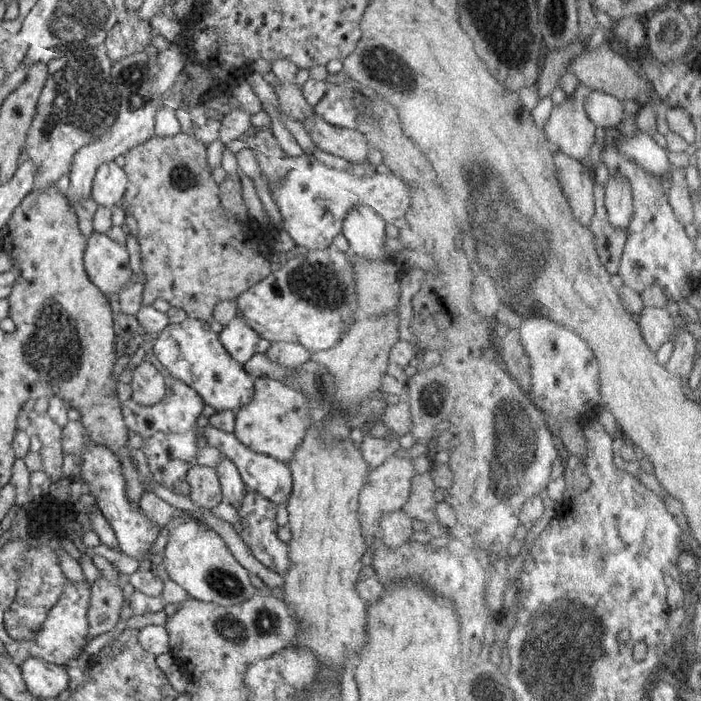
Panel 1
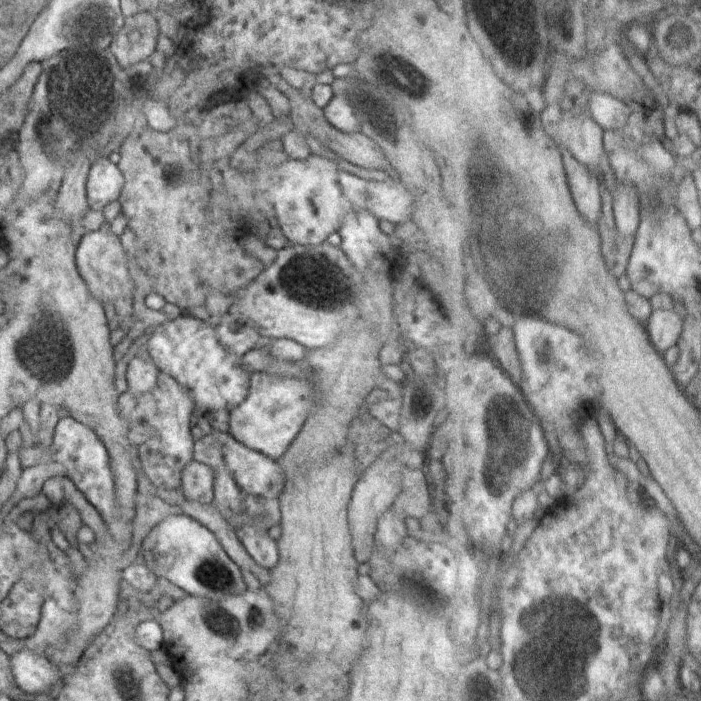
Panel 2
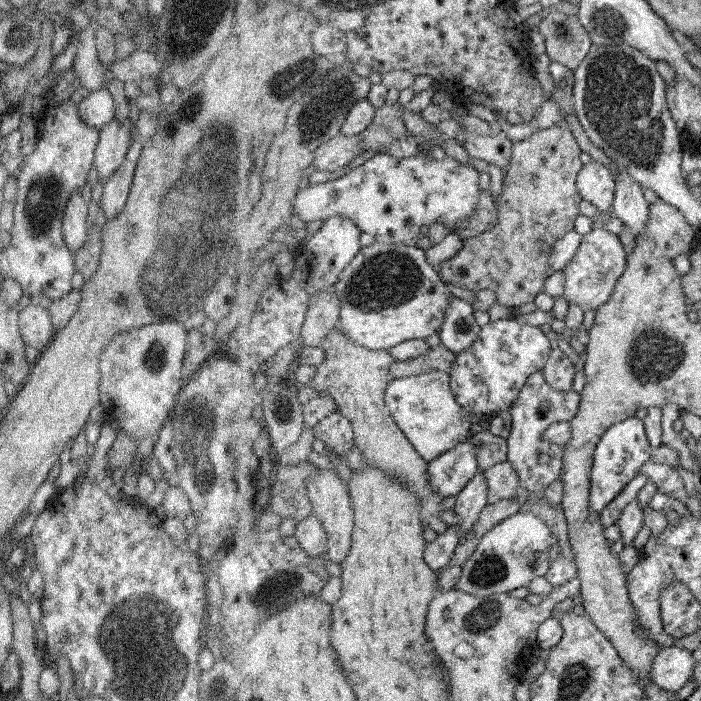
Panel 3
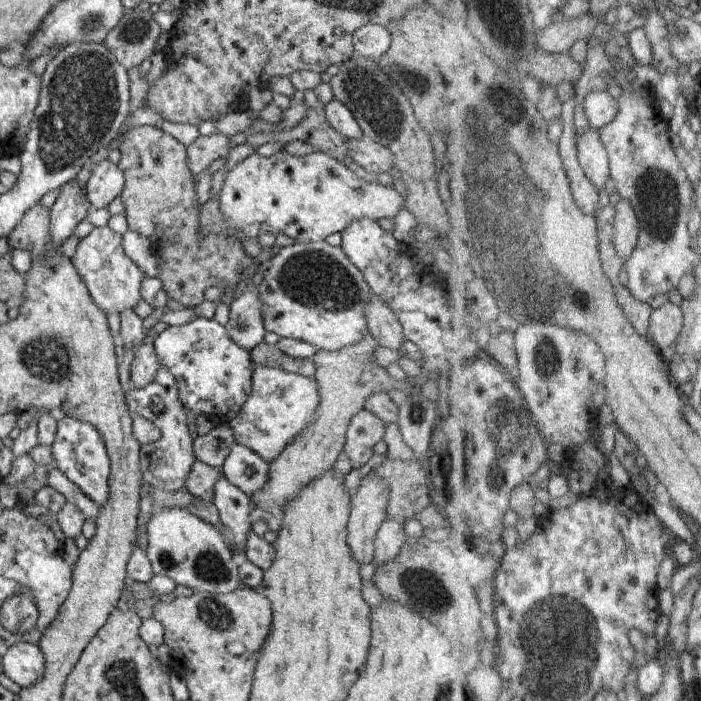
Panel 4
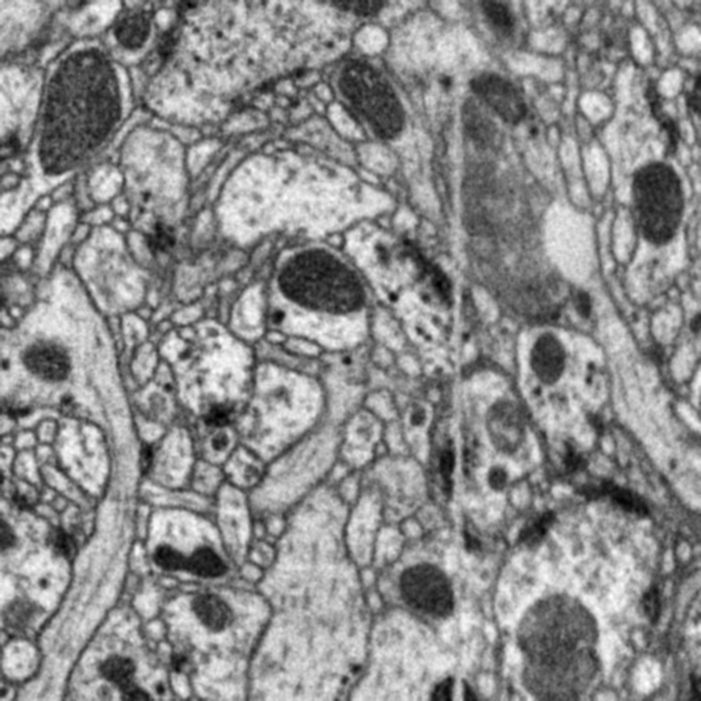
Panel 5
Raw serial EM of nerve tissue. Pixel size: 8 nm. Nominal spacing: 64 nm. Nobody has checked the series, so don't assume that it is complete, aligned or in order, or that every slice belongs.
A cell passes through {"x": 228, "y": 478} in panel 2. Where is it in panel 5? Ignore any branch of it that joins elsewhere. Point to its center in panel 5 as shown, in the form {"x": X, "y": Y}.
{"x": 234, "y": 520}

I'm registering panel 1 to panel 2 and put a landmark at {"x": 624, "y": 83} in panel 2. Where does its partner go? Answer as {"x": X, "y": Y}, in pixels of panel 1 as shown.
{"x": 617, "y": 79}

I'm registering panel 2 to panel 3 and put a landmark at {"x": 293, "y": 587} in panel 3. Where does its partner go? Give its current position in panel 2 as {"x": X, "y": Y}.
{"x": 407, "y": 587}

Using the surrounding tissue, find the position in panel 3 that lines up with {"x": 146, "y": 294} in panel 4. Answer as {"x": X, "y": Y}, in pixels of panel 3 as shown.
{"x": 554, "y": 294}

